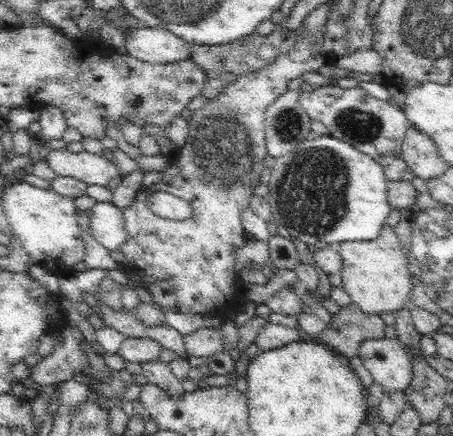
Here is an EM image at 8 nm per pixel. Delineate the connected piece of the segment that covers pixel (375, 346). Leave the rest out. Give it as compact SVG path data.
M361 339L357 356L372 375L373 382L381 386L383 394L403 391L409 387L412 363L403 343L398 339Z

